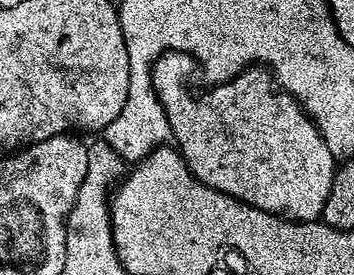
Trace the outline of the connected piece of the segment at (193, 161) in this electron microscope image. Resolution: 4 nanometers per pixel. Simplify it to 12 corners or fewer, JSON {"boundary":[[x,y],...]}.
{"boundary":[[193,60],[152,83],[187,167],[316,222],[337,157],[259,65],[195,99]]}

